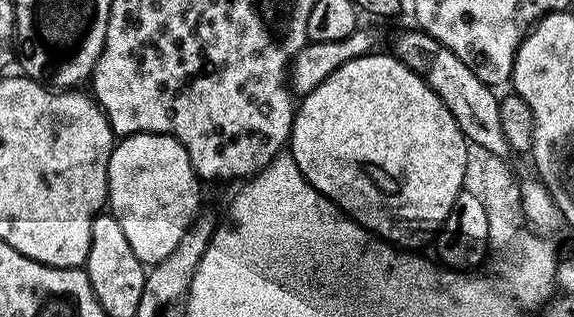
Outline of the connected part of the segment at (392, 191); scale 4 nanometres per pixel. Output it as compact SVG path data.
M369 53L354 61L346 61L346 65L342 65L342 69L330 73L330 77L326 77L326 81L322 81L322 85L318 85L318 89L314 89L309 95L305 95L299 100L296 116L292 122L290 154L298 165L302 177L306 177L306 181L310 181L310 185L314 185L314 189L318 189L318 193L322 193L330 202L336 204L349 219L362 225L380 239L387 239L390 243L400 245L405 242L403 239L410 238L415 231L435 232L440 224L446 221L454 201L464 190L469 142L464 138L462 129L456 118L450 113L450 109L446 109L446 105L436 96L434 89L430 89L430 85L426 85L426 81L422 81L422 77L418 77L418 73L414 73L409 67L402 65L402 61L398 61L391 53L376 54Z

